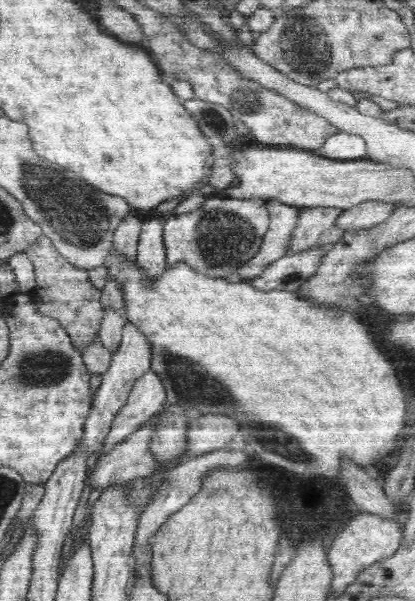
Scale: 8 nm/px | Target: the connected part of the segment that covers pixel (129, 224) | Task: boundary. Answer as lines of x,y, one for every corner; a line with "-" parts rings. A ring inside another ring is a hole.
131,212
119,223
119,226
115,229
113,236
113,249
118,252
120,256
129,259
129,261
135,261
137,256
138,240
142,229
143,218

